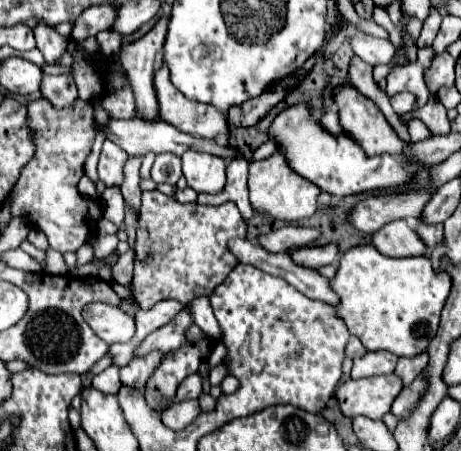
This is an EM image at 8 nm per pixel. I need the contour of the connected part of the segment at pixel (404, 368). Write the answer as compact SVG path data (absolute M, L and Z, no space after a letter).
M427 350L413 356L411 360L409 358L399 358L395 374L401 374L401 380L405 382L405 386L409 386L409 382L413 382L413 378L417 378L417 374L427 366L427 362L429 362Z

